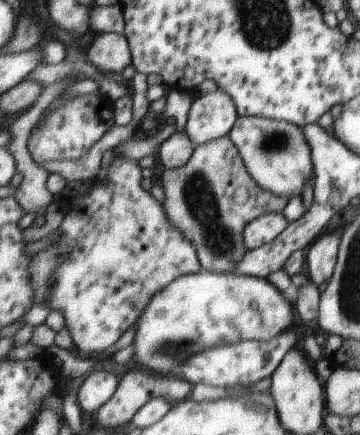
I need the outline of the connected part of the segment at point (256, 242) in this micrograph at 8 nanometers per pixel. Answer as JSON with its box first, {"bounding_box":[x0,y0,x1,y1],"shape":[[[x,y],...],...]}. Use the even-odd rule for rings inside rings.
{"bounding_box":[242,213,286,250],"shape":[[[265,213],[250,220],[242,232],[246,250],[262,247],[272,242],[285,231],[284,226],[286,222],[280,213]]]}

